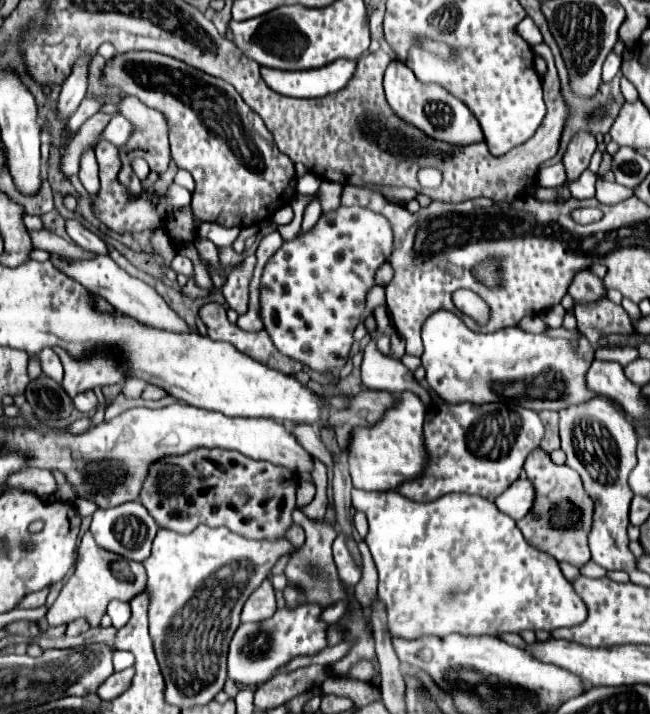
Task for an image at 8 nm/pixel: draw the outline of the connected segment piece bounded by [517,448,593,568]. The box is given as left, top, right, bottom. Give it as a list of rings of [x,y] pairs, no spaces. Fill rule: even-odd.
[[[543,450],[531,452],[525,462],[527,478],[535,488],[535,502],[529,514],[517,522],[519,530],[527,538],[527,542],[543,552],[555,556],[557,562],[567,562],[571,566],[585,566],[589,562],[589,544],[587,534],[591,532],[593,512],[585,512],[575,502],[575,470],[569,466],[557,466]]]

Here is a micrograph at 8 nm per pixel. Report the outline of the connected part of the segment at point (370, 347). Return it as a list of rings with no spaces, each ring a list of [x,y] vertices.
[[[371,340],[363,350],[361,380],[371,390],[387,390],[387,392],[413,390],[415,394],[421,396],[425,404],[429,404],[429,394],[421,388],[421,384],[413,378],[413,374],[401,364],[401,360],[393,360],[381,354],[377,350],[375,340]]]

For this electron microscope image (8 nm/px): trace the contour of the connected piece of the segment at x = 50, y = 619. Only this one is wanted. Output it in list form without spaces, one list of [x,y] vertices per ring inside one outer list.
[[[87,530],[79,544],[79,558],[75,564],[75,572],[65,582],[55,604],[47,612],[47,626],[53,628],[53,626],[69,624],[77,618],[85,618],[91,626],[99,626],[99,620],[105,614],[107,604],[111,600],[117,598],[121,602],[129,602],[135,594],[143,592],[145,584],[147,584],[147,574],[145,574],[145,568],[141,562],[131,562],[113,552],[99,548],[95,544],[95,538]]]

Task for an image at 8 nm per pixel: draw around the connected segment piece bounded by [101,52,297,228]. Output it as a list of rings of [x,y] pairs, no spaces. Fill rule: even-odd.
[[[127,52],[105,62],[101,72],[101,82],[107,88],[117,88],[125,96],[139,98],[145,106],[159,110],[169,124],[169,144],[175,164],[187,170],[195,180],[195,192],[191,200],[193,214],[203,222],[215,222],[221,226],[247,228],[269,218],[283,202],[291,202],[295,194],[295,166],[289,156],[283,156],[273,142],[271,132],[265,128],[263,120],[243,102],[237,90],[213,78],[189,64],[167,58],[155,52]]]

